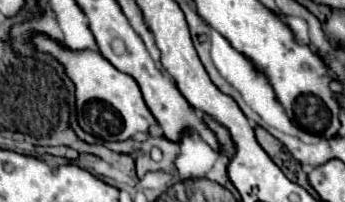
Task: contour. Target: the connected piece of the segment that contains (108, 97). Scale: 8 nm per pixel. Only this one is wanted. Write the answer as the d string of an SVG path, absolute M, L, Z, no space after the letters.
M32 34L30 36L32 46L38 52L50 54L54 60L58 60L66 72L66 76L74 84L74 96L76 96L76 120L80 128L98 140L128 140L136 136L138 132L148 132L148 128L154 124L152 112L148 112L148 106L144 104L142 92L132 80L132 76L120 72L118 68L112 68L100 52L94 50L68 50L60 42L48 38L46 34Z

